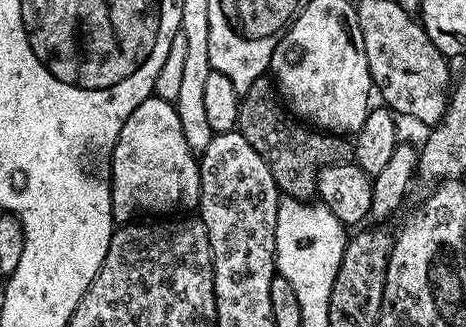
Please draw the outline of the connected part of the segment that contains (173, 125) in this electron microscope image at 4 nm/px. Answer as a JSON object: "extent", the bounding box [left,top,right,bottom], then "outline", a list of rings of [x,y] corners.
{"extent":[113,95,200,223],"outline":[[[156,95],[148,97],[127,115],[127,123],[123,123],[123,131],[119,131],[119,139],[113,148],[113,220],[129,223],[142,215],[173,215],[178,211],[196,210],[200,204],[199,161],[187,147],[174,102]]]}

